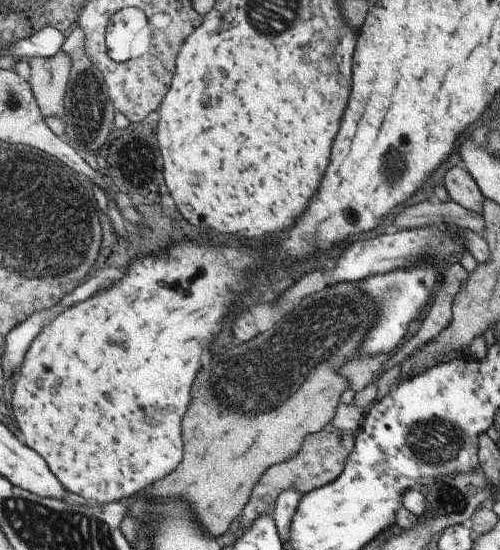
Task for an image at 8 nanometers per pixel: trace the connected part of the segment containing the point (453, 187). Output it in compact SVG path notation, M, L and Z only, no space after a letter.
M455 166L445 174L443 182L452 201L466 210L482 214L484 197L468 171Z

